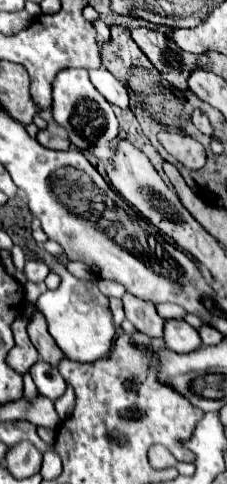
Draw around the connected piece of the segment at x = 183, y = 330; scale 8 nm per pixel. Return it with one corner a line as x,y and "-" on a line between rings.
168,320
164,328
164,342
178,354
188,354
202,346
198,330
192,328
186,320

